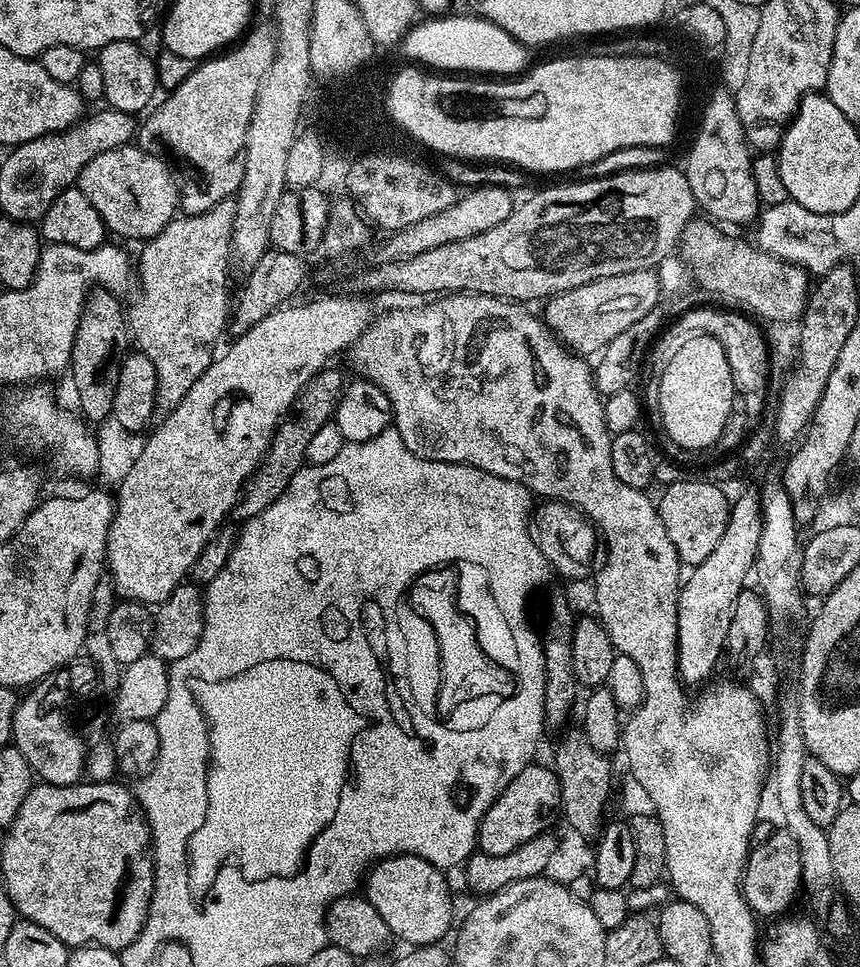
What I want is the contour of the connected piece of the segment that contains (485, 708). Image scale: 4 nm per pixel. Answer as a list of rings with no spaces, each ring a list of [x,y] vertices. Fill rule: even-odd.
[[[448,563],[439,568],[429,568],[412,581],[410,589],[411,604],[423,613],[440,644],[440,693],[438,712],[446,730],[466,734],[467,732],[480,732],[489,727],[498,714],[498,706],[512,701],[521,690],[522,660],[519,658],[517,629],[511,626],[504,628],[480,628],[472,616],[488,616],[494,612],[491,599],[480,600],[472,596],[467,590],[468,582],[465,579],[467,569]]]

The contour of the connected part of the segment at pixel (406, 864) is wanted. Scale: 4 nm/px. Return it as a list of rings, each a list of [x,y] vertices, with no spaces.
[[[387,856],[384,860],[378,860],[372,865],[366,876],[366,899],[382,914],[382,920],[386,922],[389,933],[400,940],[405,940],[405,945],[439,944],[452,928],[452,892],[448,889],[448,880],[441,869],[434,867],[426,858],[421,856]]]

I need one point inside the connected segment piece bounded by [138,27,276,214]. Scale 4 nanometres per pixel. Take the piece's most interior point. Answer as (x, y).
(205, 122)

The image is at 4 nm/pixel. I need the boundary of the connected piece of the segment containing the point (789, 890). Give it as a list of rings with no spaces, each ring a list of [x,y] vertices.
[[[778,828],[764,839],[758,846],[753,845],[744,864],[741,892],[752,908],[753,913],[760,918],[778,918],[794,902],[802,890],[801,858],[796,840],[786,829]]]

